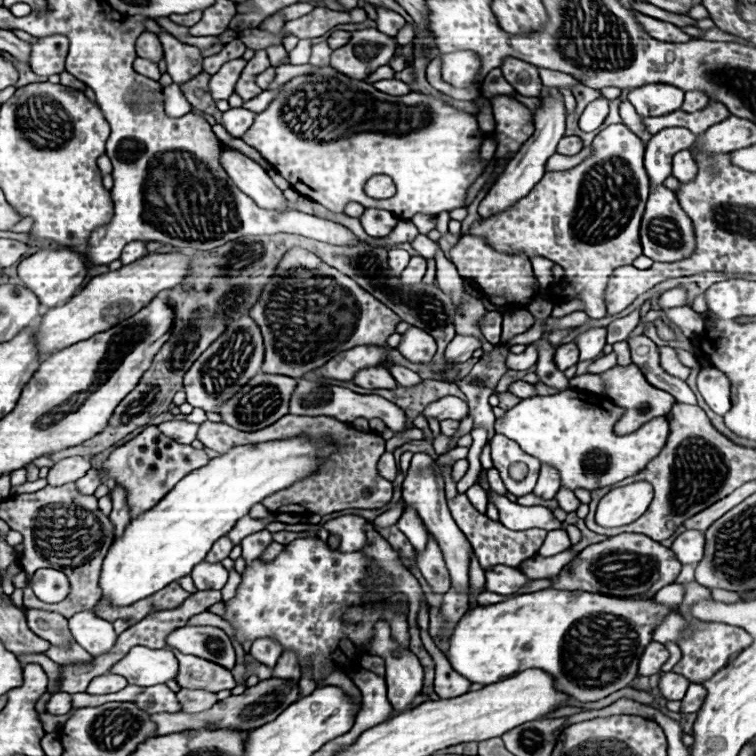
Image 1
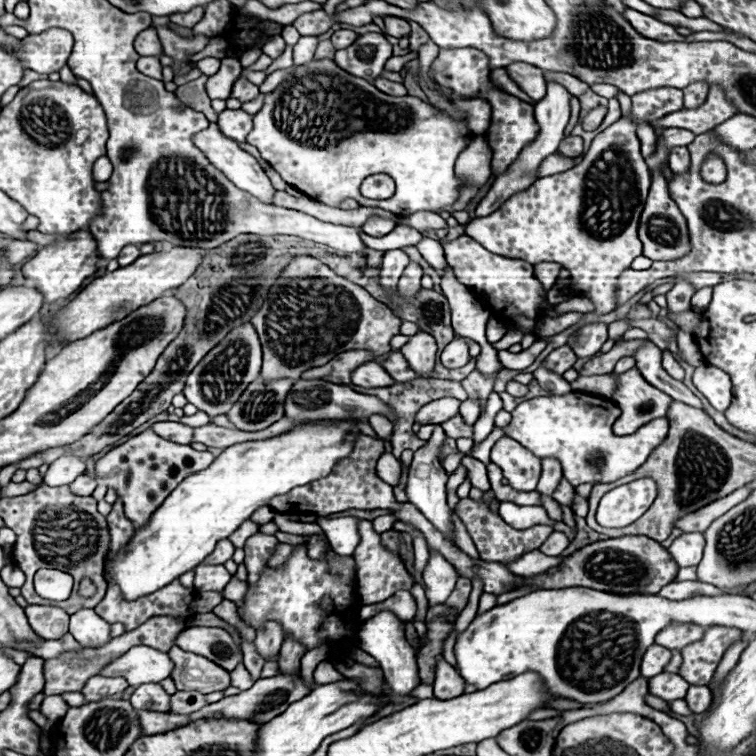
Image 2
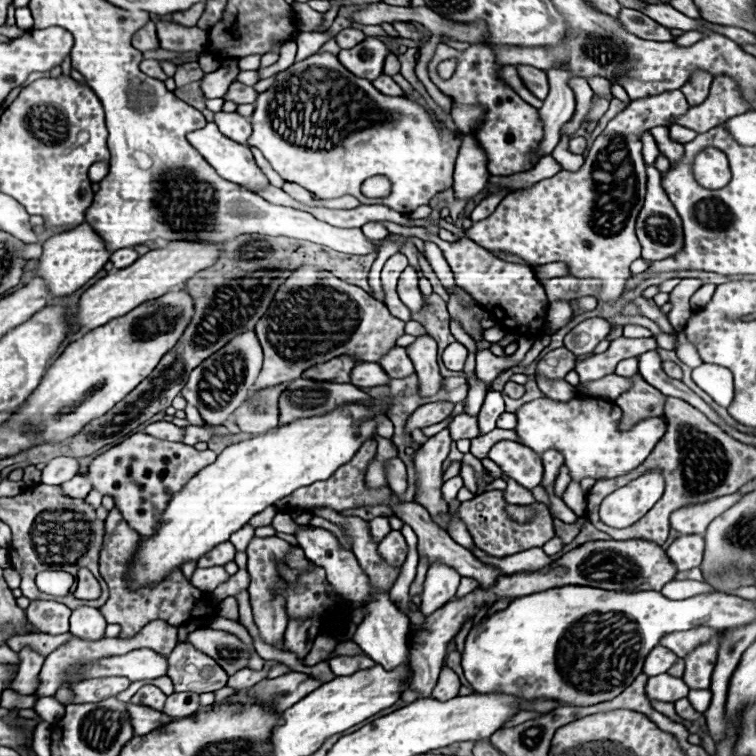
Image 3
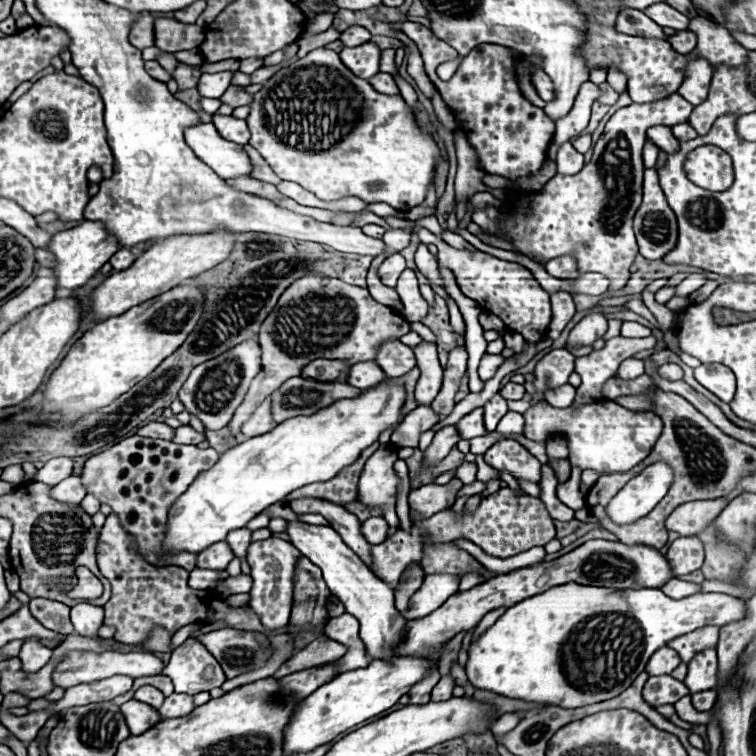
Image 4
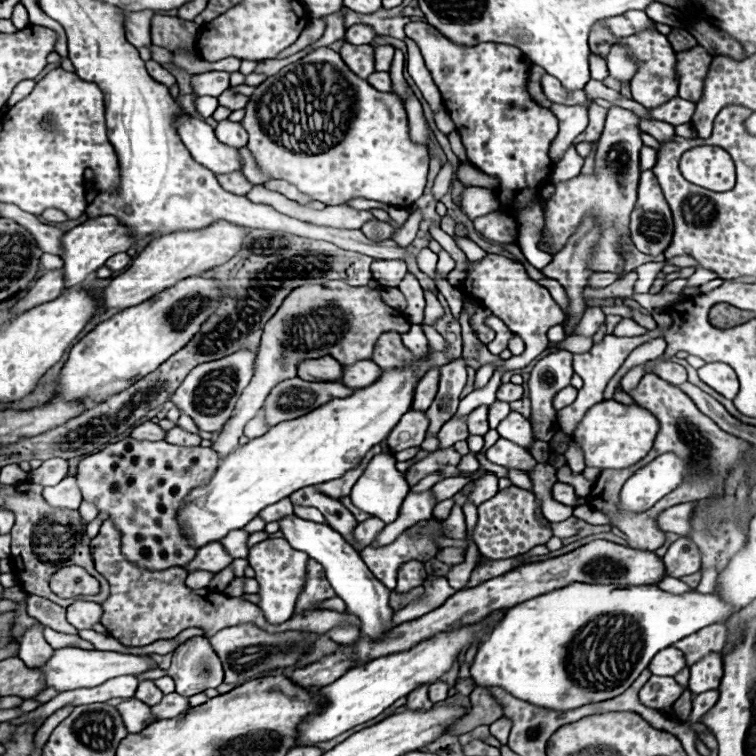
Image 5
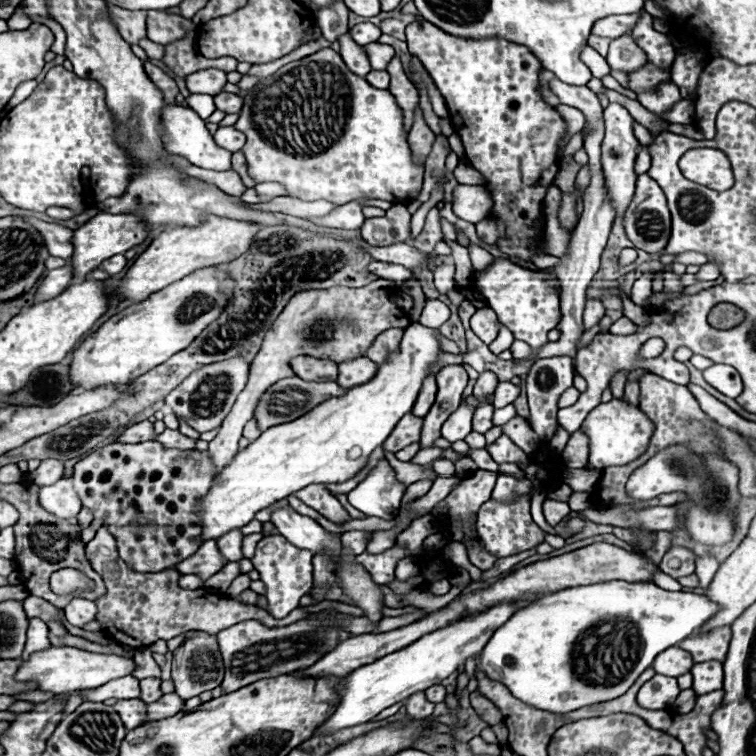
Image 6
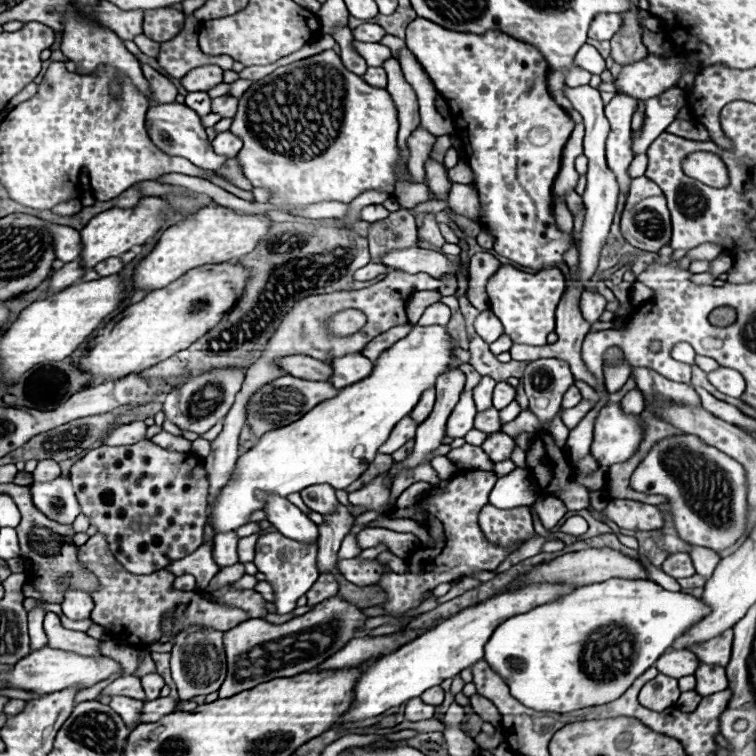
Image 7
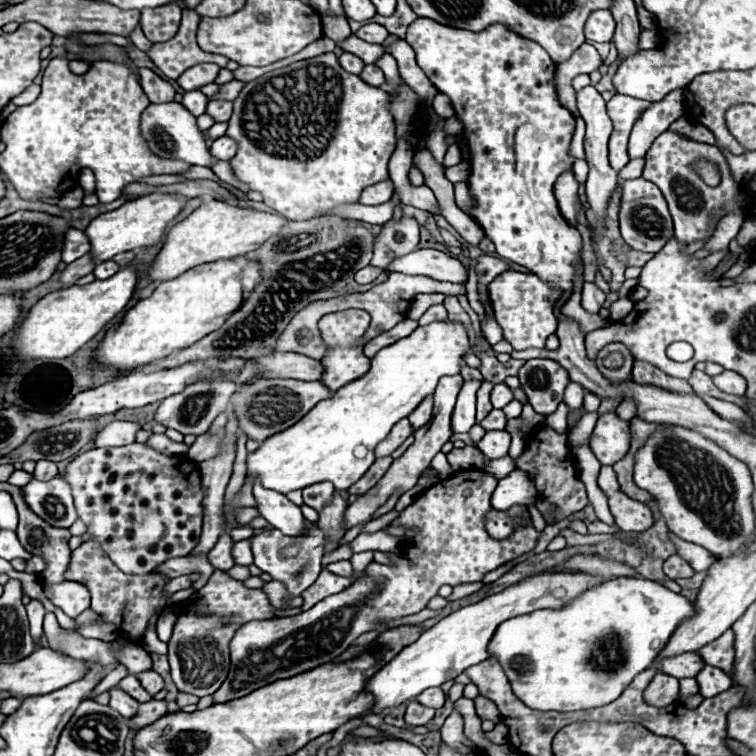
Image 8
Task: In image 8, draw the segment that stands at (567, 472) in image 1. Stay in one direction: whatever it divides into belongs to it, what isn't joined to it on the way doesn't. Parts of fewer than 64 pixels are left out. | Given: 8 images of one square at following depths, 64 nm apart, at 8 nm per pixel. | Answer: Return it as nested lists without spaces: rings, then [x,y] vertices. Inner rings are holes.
[[[612,410],[598,418],[590,438],[590,450],[596,454],[600,464],[612,466],[628,454],[630,440],[630,422],[616,418],[616,412]]]

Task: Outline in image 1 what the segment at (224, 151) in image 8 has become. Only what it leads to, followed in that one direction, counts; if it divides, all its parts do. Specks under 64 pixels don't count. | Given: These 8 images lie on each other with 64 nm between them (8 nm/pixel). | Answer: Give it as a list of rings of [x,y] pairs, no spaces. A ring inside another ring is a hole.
[[[232,108],[228,112],[224,112],[222,118],[222,126],[228,130],[228,134],[232,134],[234,138],[242,138],[244,132],[252,126],[254,122],[254,112],[246,110],[246,108]]]

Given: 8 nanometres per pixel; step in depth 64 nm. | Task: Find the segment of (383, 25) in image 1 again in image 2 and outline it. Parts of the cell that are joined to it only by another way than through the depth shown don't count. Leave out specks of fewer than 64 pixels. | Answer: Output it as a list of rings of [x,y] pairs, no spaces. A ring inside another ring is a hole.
[[[384,18],[384,34],[394,36],[394,38],[402,38],[406,34],[410,34],[410,24],[404,18]]]

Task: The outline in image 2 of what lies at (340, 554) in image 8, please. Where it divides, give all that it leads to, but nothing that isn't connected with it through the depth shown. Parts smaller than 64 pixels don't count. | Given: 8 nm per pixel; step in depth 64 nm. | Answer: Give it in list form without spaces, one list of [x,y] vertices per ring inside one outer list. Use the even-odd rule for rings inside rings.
[[[386,514],[386,516],[376,518],[372,524],[374,524],[374,530],[376,530],[378,534],[382,534],[382,532],[386,532],[386,530],[392,530],[392,526],[394,526],[396,520],[398,520],[396,514]]]

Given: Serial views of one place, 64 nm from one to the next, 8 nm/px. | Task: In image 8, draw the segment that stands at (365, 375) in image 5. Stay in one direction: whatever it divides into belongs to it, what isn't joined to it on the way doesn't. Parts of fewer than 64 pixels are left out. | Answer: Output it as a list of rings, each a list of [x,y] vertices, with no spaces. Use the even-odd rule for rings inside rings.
[[[344,310],[344,312],[334,312],[334,314],[326,314],[322,320],[320,320],[320,332],[322,332],[322,338],[326,340],[326,344],[330,346],[328,354],[320,360],[322,366],[324,366],[324,376],[322,376],[322,382],[332,390],[336,392],[340,386],[348,384],[348,382],[354,382],[356,378],[364,376],[368,370],[370,370],[370,358],[364,356],[362,352],[362,346],[356,346],[354,342],[366,332],[370,324],[370,316],[368,312],[364,310]]]

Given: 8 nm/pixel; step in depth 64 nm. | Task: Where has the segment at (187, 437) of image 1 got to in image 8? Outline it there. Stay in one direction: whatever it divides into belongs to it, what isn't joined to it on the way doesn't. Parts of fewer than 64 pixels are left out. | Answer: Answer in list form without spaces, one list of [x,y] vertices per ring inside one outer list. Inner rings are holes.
[[[116,420],[116,422],[110,422],[106,424],[98,436],[96,436],[96,446],[102,448],[102,446],[120,446],[120,444],[132,444],[136,442],[136,432],[142,430],[140,424],[136,422],[122,422],[122,420]]]

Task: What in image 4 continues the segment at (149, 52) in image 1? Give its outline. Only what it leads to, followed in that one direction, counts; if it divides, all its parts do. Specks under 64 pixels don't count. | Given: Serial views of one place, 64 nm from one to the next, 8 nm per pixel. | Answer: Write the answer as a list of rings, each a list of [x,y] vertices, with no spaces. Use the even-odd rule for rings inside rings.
[[[144,12],[142,18],[132,26],[130,42],[140,50],[154,46],[154,18],[150,16],[150,12]]]

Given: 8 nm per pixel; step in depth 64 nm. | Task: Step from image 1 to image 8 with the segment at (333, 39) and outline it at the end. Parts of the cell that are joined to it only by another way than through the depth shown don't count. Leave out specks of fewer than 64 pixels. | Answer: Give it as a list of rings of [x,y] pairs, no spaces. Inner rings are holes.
[[[366,24],[356,32],[356,36],[366,40],[366,42],[372,42],[372,44],[382,44],[388,36],[388,30],[380,24]]]

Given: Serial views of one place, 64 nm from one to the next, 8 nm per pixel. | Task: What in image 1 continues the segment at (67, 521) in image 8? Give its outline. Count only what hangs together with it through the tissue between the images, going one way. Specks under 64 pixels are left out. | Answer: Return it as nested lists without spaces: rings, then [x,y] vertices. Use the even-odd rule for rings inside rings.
[[[96,468],[88,470],[88,474],[86,474],[84,478],[76,480],[76,486],[78,486],[78,490],[80,490],[82,494],[94,494],[94,490],[96,490],[100,484],[102,484],[102,476],[100,476],[100,470],[96,470]]]

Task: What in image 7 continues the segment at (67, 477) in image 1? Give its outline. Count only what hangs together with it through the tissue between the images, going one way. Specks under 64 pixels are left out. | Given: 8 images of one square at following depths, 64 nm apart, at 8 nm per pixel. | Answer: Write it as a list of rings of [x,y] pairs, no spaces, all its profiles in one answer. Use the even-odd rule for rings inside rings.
[[[40,460],[36,470],[32,472],[32,480],[34,482],[50,482],[52,478],[60,476],[60,466],[52,460]]]

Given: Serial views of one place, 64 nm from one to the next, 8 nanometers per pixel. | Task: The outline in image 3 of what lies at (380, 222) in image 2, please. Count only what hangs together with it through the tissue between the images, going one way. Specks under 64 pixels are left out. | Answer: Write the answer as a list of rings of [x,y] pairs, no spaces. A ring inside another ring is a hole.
[[[368,222],[368,224],[364,224],[364,226],[362,226],[362,232],[364,232],[364,236],[370,238],[370,240],[382,240],[382,238],[386,238],[386,236],[390,234],[390,232],[386,230],[386,226],[380,224],[380,222]]]

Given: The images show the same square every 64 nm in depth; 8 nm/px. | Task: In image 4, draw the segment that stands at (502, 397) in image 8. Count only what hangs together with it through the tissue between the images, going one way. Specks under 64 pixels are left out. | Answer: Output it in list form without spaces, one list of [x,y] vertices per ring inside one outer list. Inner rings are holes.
[[[508,382],[500,394],[506,398],[506,400],[520,400],[524,396],[524,386],[522,384],[514,384],[514,382]]]

